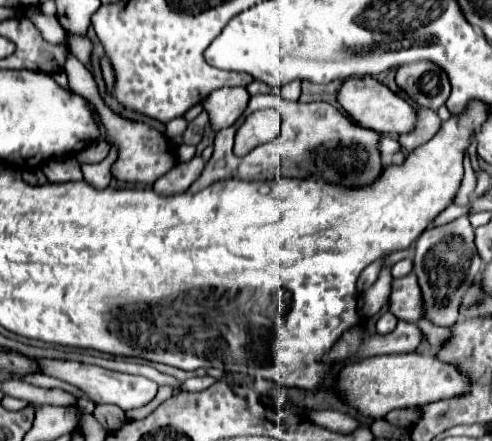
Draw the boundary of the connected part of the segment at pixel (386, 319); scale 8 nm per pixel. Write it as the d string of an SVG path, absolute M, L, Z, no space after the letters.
M391 313L381 315L381 319L377 321L377 331L379 333L391 333L395 327L397 327L397 317L391 315Z

